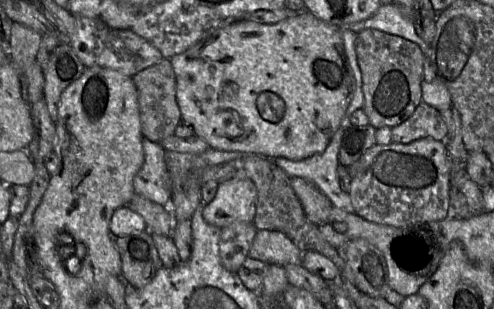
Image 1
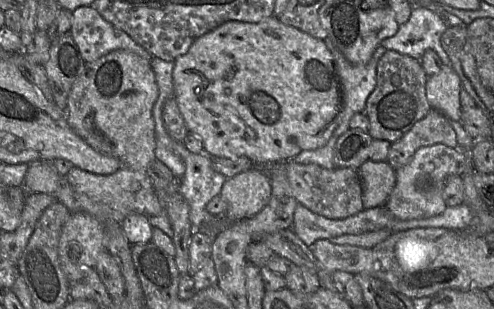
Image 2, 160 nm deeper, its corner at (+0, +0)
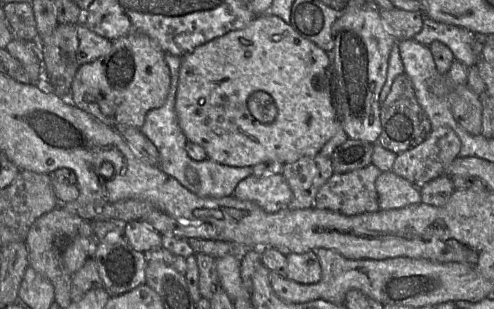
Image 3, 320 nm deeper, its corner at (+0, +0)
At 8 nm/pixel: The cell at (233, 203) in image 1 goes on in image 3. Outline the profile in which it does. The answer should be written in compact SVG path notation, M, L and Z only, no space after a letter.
M282 174L251 175L237 184L233 196L240 200L254 202L266 212L274 213L288 207L292 199L292 191Z

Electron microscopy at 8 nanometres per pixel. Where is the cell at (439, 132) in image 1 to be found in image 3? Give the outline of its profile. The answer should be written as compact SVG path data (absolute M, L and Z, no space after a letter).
M449 127L432 129L428 138L418 146L396 155L392 171L420 189L427 182L444 175L450 163L459 157L461 141Z

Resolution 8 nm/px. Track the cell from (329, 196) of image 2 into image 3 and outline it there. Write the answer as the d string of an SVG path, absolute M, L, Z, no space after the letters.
M373 164L333 175L317 192L313 206L352 216L379 210L375 181L381 174Z

